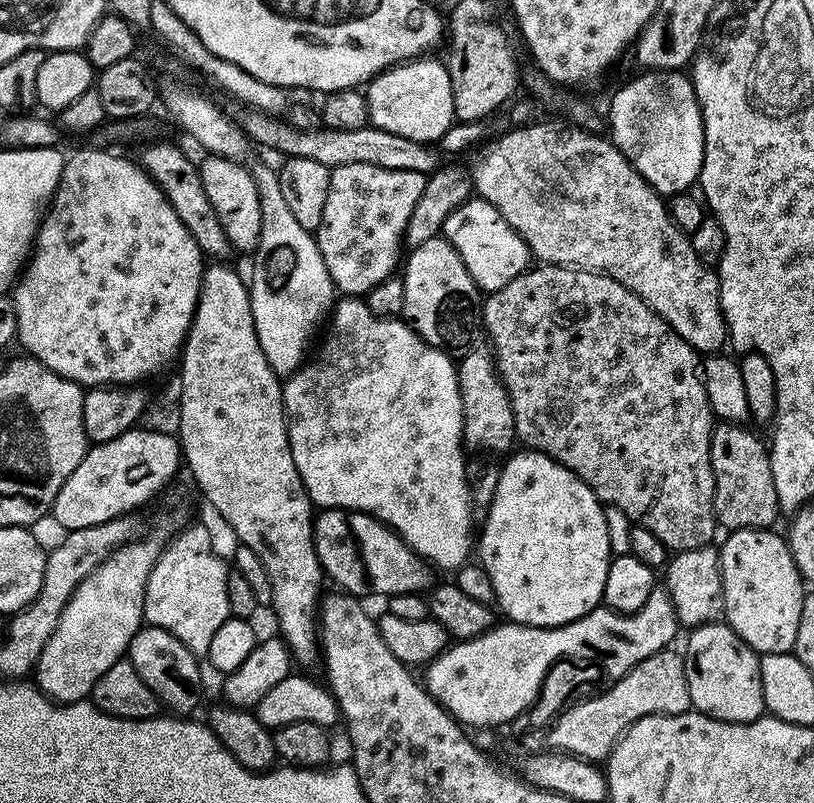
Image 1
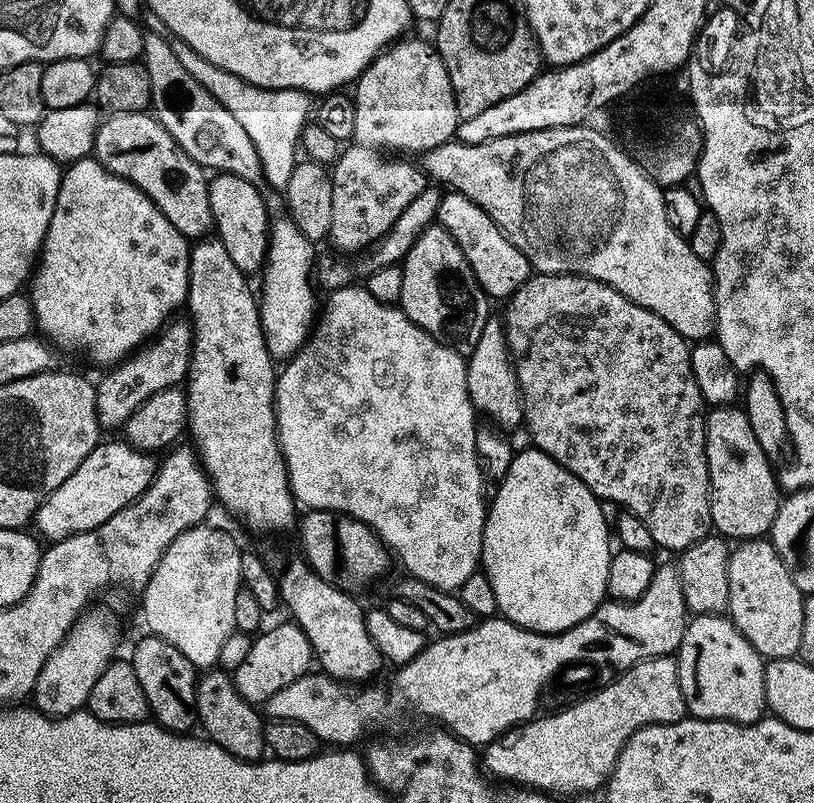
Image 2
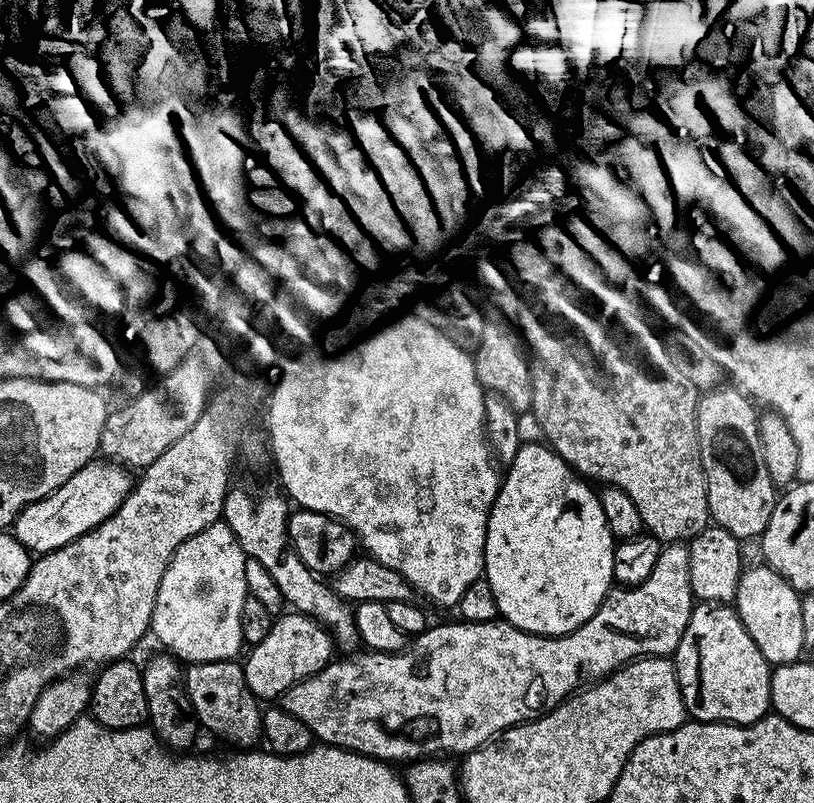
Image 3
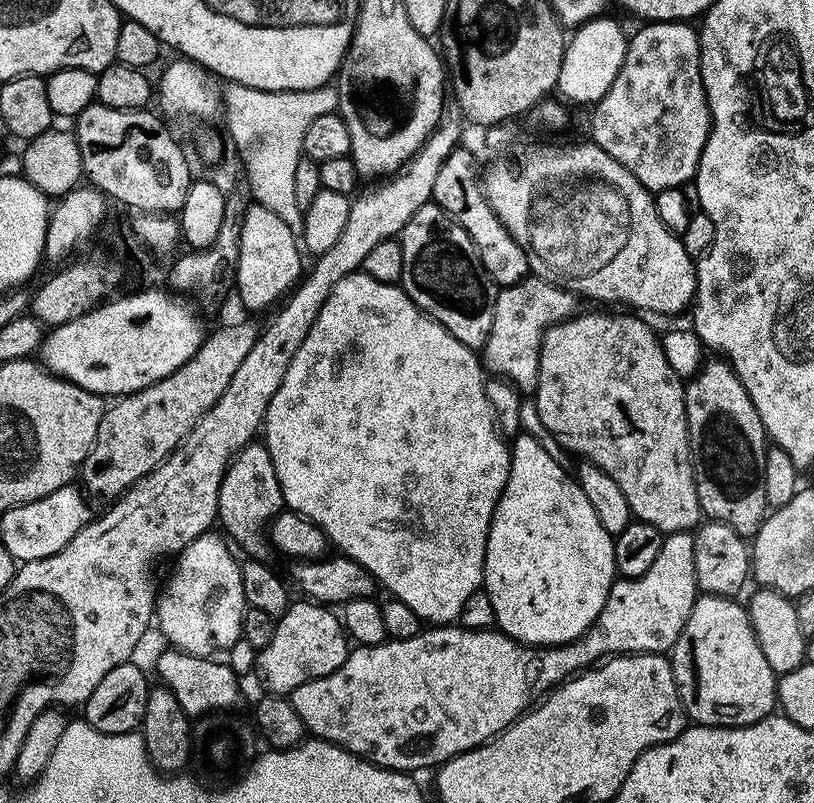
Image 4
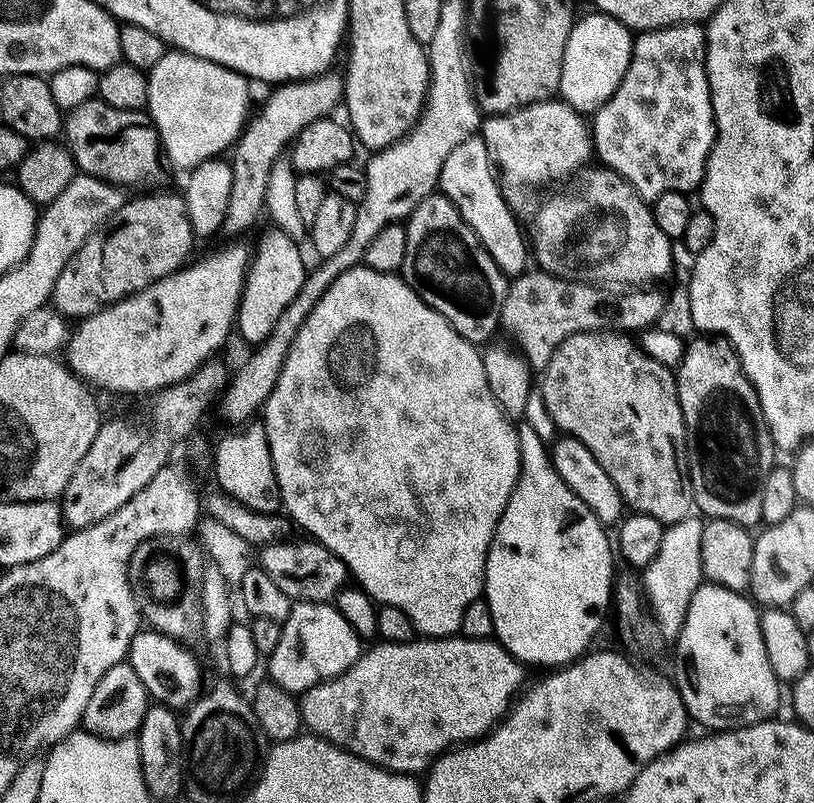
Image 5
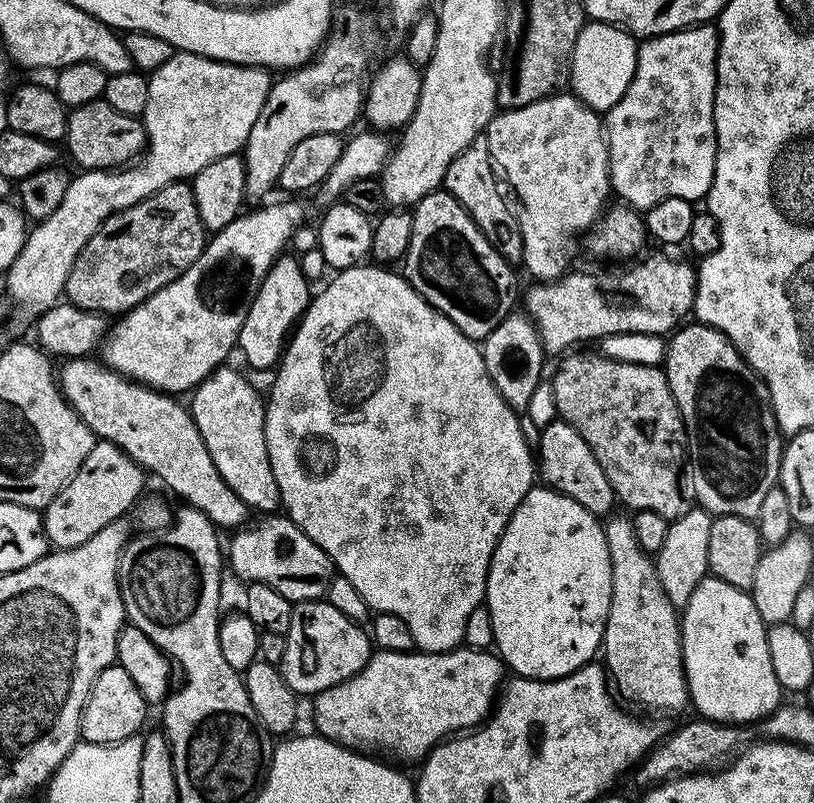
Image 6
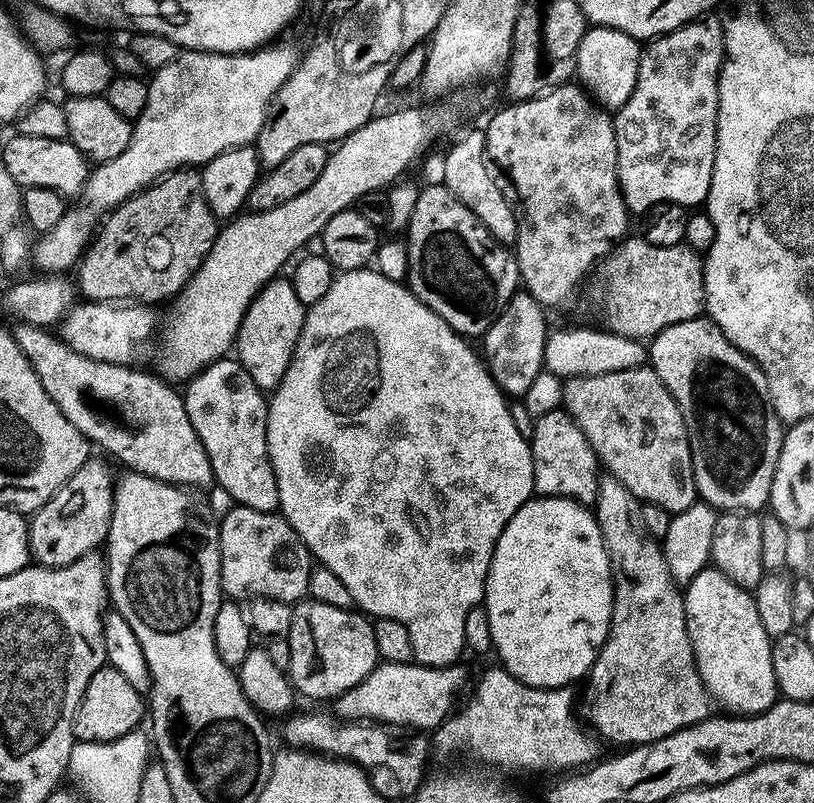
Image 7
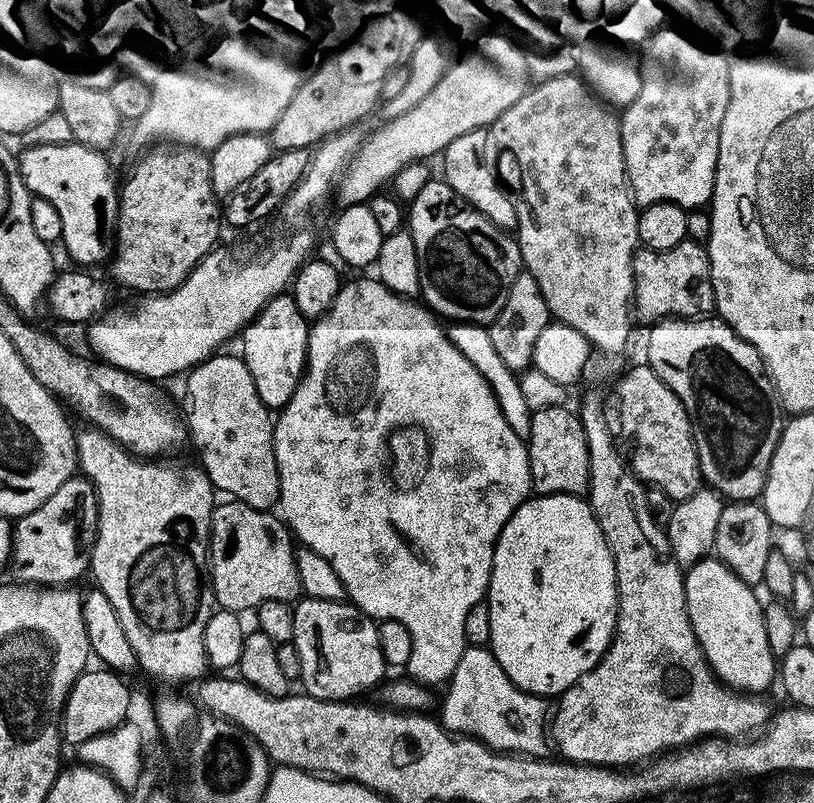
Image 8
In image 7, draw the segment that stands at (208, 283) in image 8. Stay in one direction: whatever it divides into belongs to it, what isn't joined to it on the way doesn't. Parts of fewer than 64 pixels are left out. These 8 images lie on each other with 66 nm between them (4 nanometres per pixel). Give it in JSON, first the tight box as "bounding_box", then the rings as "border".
{"bounding_box":[58,302,156,364],"border":[[[77,302],[68,309],[58,324],[58,335],[64,343],[86,358],[101,360],[107,364],[137,363],[136,359],[148,348],[152,327],[156,320],[148,306],[121,306],[116,302]]]}

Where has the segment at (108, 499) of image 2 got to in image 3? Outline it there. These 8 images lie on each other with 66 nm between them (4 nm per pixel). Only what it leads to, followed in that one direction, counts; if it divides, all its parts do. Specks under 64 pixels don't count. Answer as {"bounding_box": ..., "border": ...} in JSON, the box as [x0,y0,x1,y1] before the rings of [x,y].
{"bounding_box":[14,458,133,554],"border":[[[97,458],[91,464],[82,466],[74,478],[62,482],[62,486],[58,486],[58,490],[51,492],[45,500],[22,509],[14,525],[15,538],[32,554],[58,550],[113,516],[128,497],[133,483],[133,473],[124,465]]]}

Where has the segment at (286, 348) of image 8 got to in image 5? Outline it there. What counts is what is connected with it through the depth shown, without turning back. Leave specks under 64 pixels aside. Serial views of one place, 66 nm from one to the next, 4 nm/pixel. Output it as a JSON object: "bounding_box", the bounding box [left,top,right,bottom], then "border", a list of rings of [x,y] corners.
{"bounding_box":[235,230,306,346],"border":[[[272,230],[269,236],[264,236],[257,242],[250,256],[248,277],[244,279],[244,292],[240,296],[240,310],[236,313],[235,327],[238,336],[249,346],[257,346],[274,330],[278,318],[282,317],[286,308],[302,290],[306,267],[304,256],[300,253],[301,245],[292,240],[284,232]]]}

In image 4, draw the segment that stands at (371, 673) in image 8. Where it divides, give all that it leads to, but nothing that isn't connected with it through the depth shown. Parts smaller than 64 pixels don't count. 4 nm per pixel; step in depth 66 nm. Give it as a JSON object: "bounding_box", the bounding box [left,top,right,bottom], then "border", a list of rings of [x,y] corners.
{"bounding_box":[255,602,350,694],"border":[[[315,602],[289,603],[286,614],[276,621],[274,638],[259,649],[255,671],[272,694],[290,694],[302,682],[330,674],[346,662],[350,651],[350,637],[344,631],[341,617],[331,607]]]}

